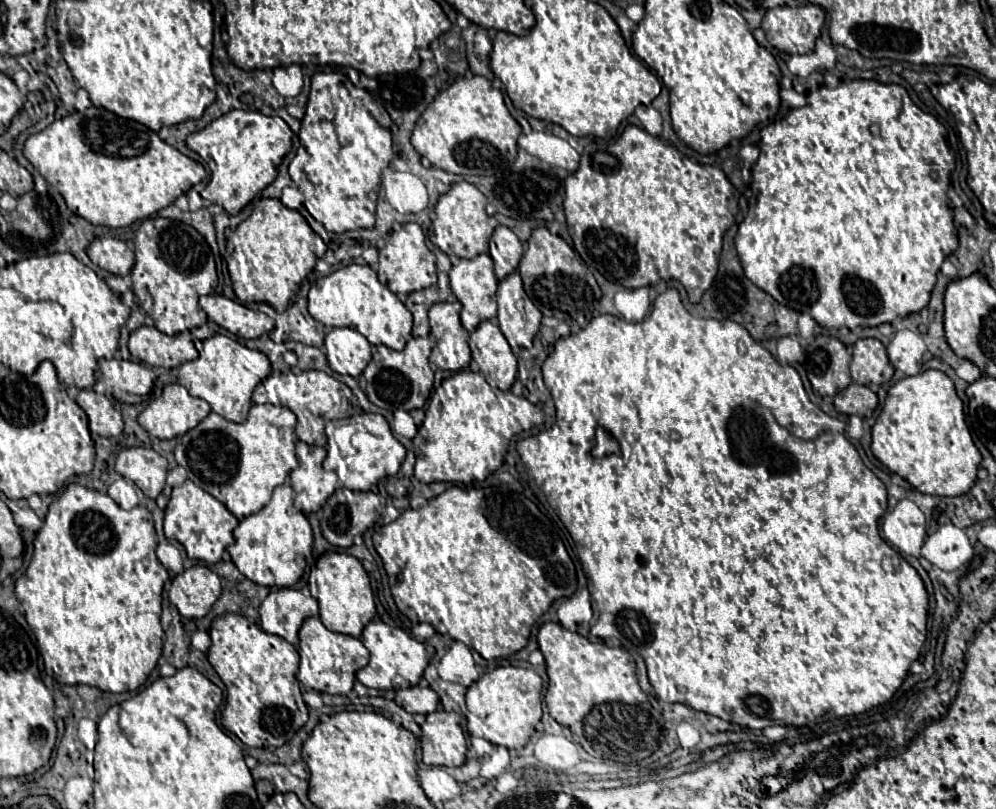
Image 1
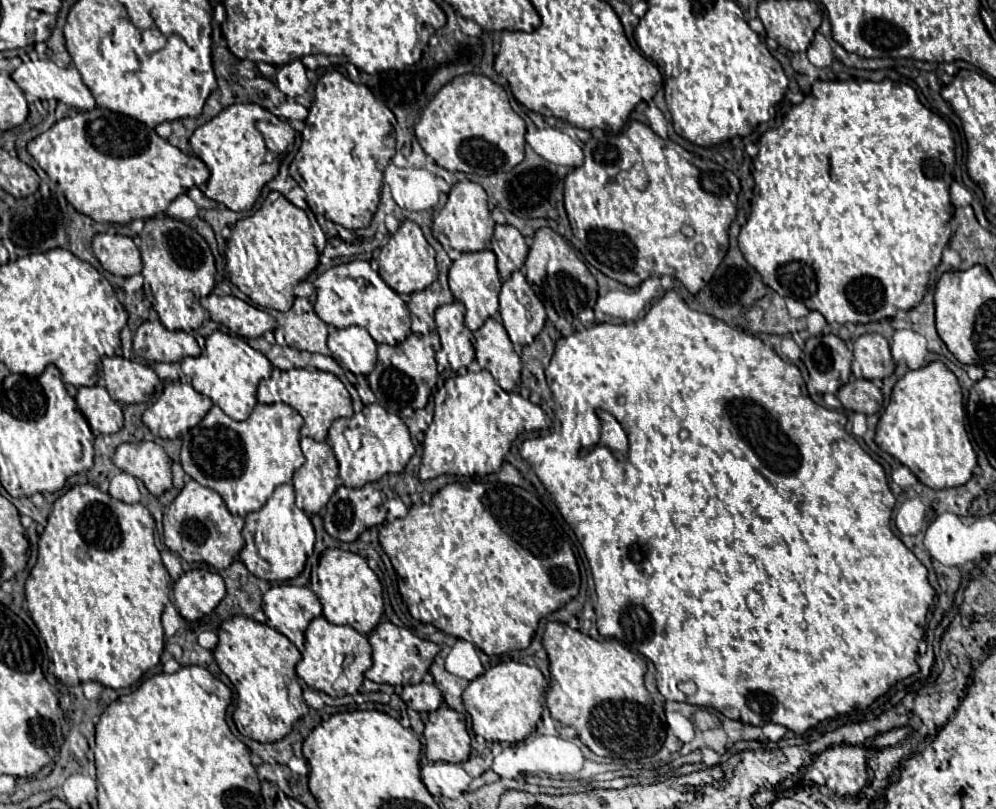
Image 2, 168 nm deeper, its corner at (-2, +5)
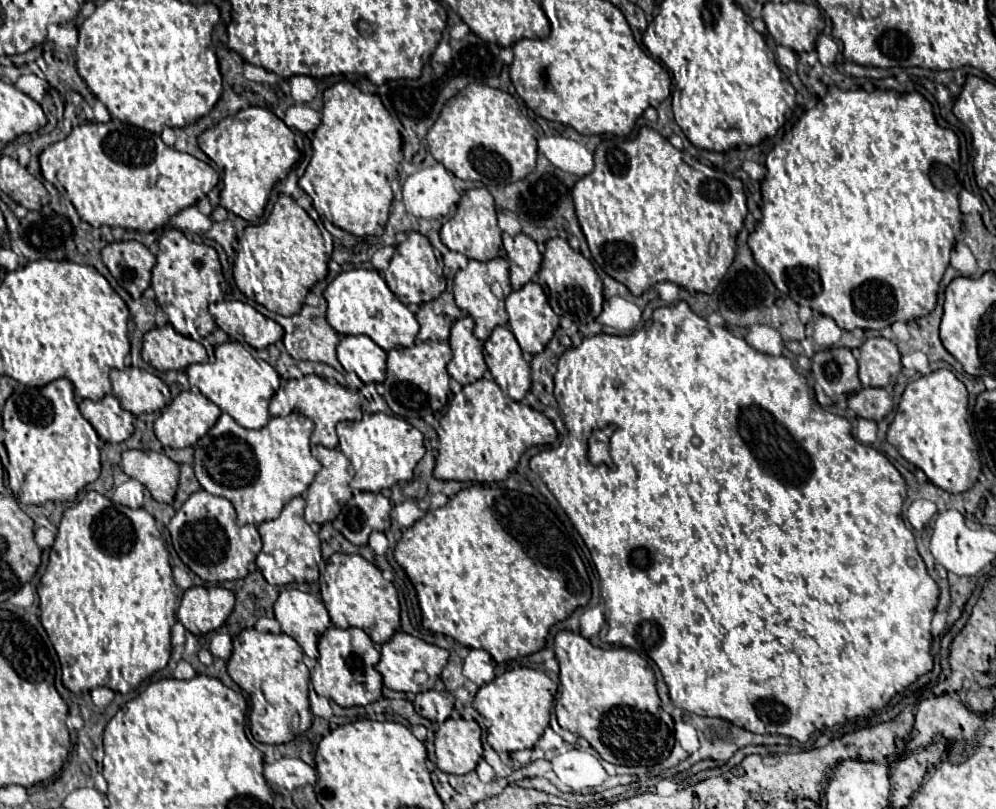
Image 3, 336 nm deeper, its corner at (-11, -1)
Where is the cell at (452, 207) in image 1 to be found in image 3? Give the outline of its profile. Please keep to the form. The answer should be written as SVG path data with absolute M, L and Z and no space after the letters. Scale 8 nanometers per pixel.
M468 189L462 195L462 205L458 203L458 211L452 219L448 219L440 229L440 239L450 251L458 251L466 255L468 259L476 261L490 261L498 257L498 251L502 247L502 229L496 225L496 209L494 199L488 193L488 189Z

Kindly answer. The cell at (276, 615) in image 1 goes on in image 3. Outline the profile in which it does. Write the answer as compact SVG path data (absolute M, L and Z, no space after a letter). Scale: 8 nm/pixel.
M284 589L276 603L274 615L282 625L282 631L290 635L310 659L318 657L318 639L332 625L324 603L304 591Z

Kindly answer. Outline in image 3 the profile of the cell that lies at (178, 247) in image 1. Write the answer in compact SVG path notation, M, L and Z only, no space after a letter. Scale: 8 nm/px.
M168 229L160 239L160 253L152 269L152 289L160 309L168 315L172 327L190 339L200 341L216 329L216 323L208 311L208 305L222 299L224 275L218 261L218 253L212 247L198 245L178 229Z

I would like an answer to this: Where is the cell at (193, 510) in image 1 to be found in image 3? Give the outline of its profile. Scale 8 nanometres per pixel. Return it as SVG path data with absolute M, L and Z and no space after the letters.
M200 489L186 499L186 503L176 511L168 525L178 557L206 583L244 579L248 575L250 563L254 563L258 551L262 549L258 529L254 525L238 527L234 517L236 511L228 499Z

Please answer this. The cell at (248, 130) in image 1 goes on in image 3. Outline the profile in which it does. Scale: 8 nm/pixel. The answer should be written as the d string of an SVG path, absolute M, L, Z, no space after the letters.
M248 107L222 119L218 125L200 133L198 143L200 149L224 171L220 205L246 221L262 217L272 187L290 173L300 157L294 133L282 119L260 107Z

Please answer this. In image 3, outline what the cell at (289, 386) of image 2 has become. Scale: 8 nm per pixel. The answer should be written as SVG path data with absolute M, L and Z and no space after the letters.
M306 375L302 379L283 381L270 400L269 411L272 417L288 415L288 411L290 413L298 411L298 413L310 417L314 421L314 433L312 433L310 441L316 443L316 445L324 445L328 449L334 449L338 445L338 437L336 437L336 429L334 429L336 423L340 423L340 421L360 421L362 419L358 395L348 391L346 387L342 387L338 383L330 383L330 381L326 381L318 375Z

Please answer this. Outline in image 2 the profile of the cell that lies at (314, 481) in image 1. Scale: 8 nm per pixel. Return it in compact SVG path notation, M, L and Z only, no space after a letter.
M309 437L301 439L301 449L305 463L293 473L295 485L295 504L311 513L321 511L331 493L343 485L337 469L333 449L327 441L315 441Z

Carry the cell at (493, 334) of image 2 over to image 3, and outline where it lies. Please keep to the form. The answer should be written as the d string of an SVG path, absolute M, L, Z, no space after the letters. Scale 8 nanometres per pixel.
M496 327L494 333L486 339L484 343L484 359L486 365L494 377L494 381L500 385L500 389L504 391L504 395L508 395L514 401L522 401L524 395L530 389L530 365L524 361L522 351L516 343L516 337L512 335L512 331L508 331L508 327Z

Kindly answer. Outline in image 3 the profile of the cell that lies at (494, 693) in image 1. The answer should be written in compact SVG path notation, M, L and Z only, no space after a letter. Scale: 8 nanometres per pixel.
M518 667L502 673L494 681L482 685L474 697L474 709L484 717L488 743L496 753L512 753L534 747L548 727L550 709L554 705L558 685L544 673L530 667Z

